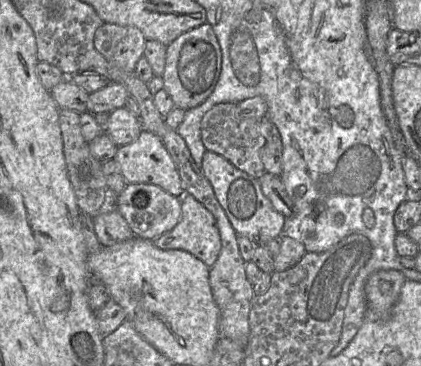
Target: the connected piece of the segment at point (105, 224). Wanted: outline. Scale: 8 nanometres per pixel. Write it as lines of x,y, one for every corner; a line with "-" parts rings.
118,210
94,217
93,224
101,247
112,246
136,237

